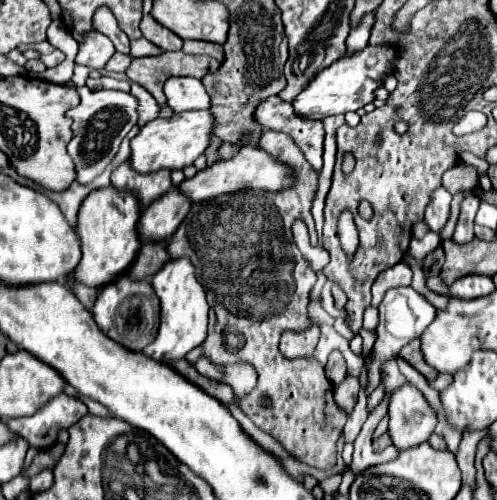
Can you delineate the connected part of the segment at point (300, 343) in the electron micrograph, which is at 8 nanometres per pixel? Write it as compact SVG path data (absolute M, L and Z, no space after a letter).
M310 325L300 333L286 331L280 339L280 351L284 357L308 357L318 343L318 325Z

